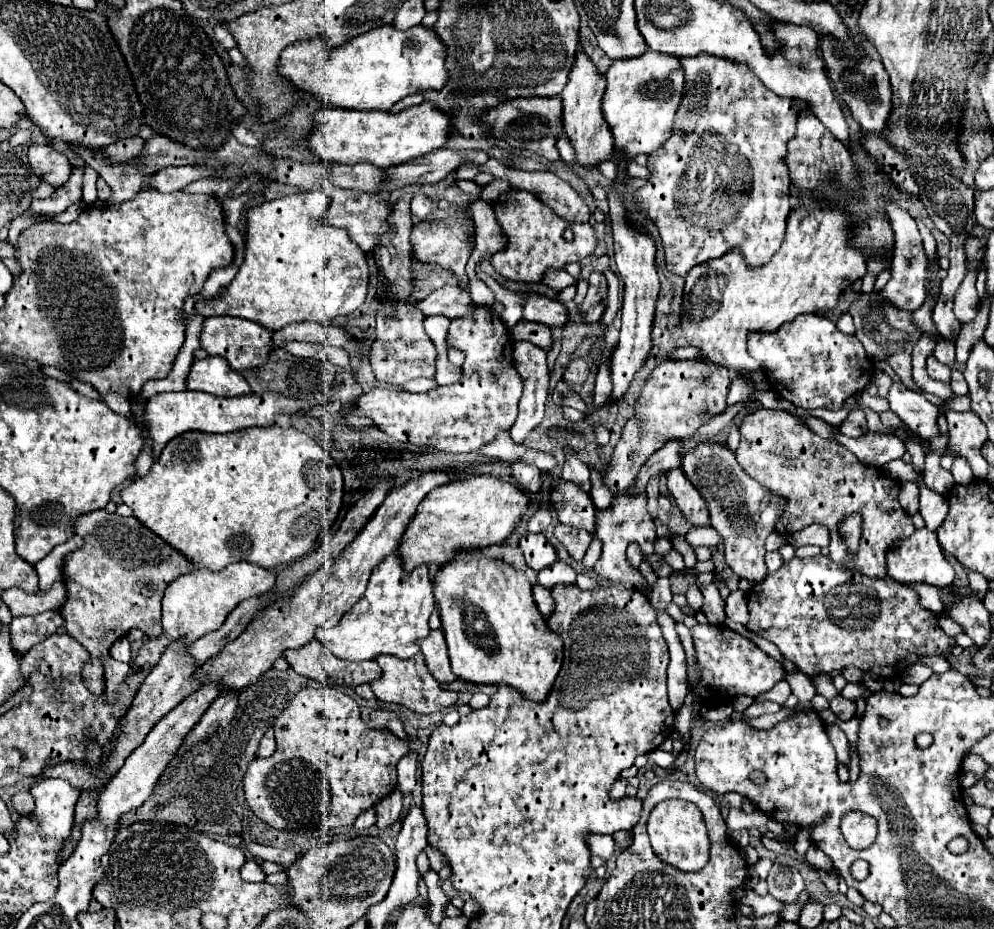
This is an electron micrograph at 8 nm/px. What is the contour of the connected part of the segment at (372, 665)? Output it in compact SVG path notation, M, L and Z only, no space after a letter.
M318 639L310 643L284 651L290 667L310 679L316 679L324 685L356 687L360 683L370 683L382 675L376 661L344 661L334 657Z

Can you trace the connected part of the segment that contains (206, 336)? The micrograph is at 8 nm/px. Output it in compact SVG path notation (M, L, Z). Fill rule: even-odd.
M210 317L204 321L204 329L200 335L200 345L208 351L208 355L224 357L234 371L260 367L268 361L272 351L272 331L262 327L260 323L238 319L238 317Z

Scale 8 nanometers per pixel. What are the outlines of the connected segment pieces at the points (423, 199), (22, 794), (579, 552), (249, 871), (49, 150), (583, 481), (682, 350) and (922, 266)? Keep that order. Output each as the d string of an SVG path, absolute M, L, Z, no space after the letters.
M416 193L414 199L412 199L412 205L410 205L410 213L416 215L418 219L426 219L436 207L438 207L436 201L428 199L428 197L422 195L422 193Z
M18 791L16 795L12 795L12 807L16 809L18 815L34 813L34 799L32 799L30 791Z
M560 523L556 525L554 535L556 535L556 539L566 547L566 551L570 553L570 557L572 557L574 561L582 561L586 549L588 549L588 545L590 545L590 541L594 539L592 533L586 533L586 531L580 531L580 529L570 529L570 527L560 525Z
M246 861L242 867L242 879L244 881L264 881L266 875L262 873L262 869L256 861Z
M30 145L28 161L30 161L30 167L34 169L34 173L42 181L46 181L54 187L64 185L72 171L68 157L60 151L56 151L52 145Z
M566 451L566 463L564 463L564 471L562 477L566 481L574 481L578 483L578 487L582 487L586 493L590 493L592 489L592 481L590 481L590 469L570 451Z
M688 345L688 347L678 347L676 351L672 351L670 359L698 359L700 355L702 355L702 349Z
M890 205L887 207L892 229L896 233L896 249L894 249L894 259L892 259L892 277L886 283L886 287L880 291L880 295L884 299L888 299L890 303L894 303L900 309L906 311L916 311L926 297L926 287L924 287L924 279L926 279L926 253L924 253L924 245L922 245L922 237L918 233L916 221L906 213L898 205Z

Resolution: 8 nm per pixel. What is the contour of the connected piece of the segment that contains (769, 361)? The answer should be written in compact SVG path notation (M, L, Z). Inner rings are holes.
M804 313L776 333L750 333L748 353L762 363L772 389L802 409L842 409L844 401L864 391L872 381L874 367L854 335L838 331L836 323L820 313Z

